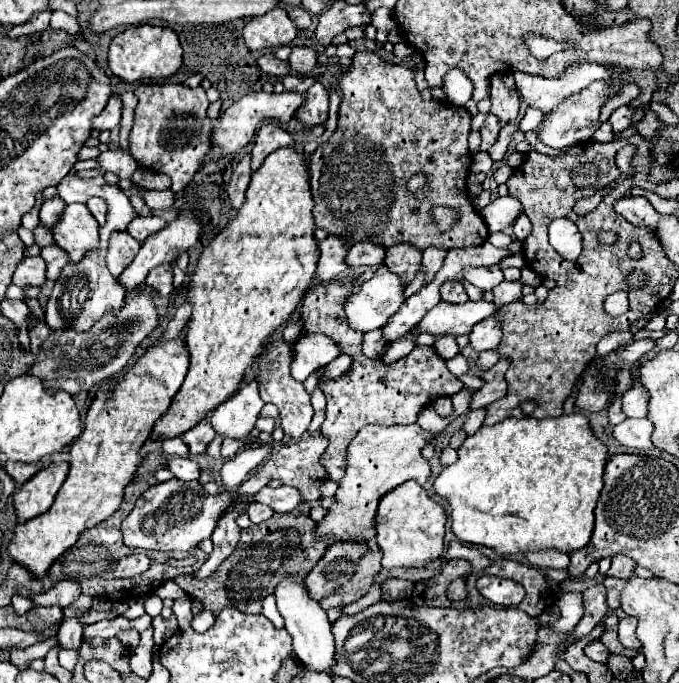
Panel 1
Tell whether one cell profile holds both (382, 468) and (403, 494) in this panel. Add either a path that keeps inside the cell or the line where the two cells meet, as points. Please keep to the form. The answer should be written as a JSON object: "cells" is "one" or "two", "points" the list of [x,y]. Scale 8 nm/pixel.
{"cells":"two","points":[[377,538],[374,519],[382,497],[396,489],[398,485],[406,483],[406,481],[414,480],[422,486]]}

